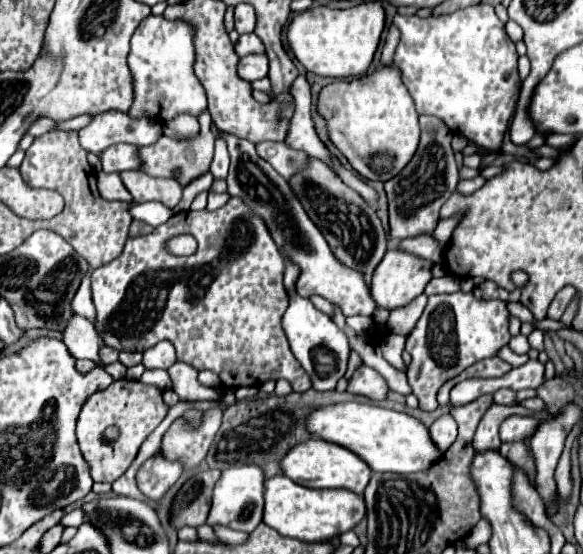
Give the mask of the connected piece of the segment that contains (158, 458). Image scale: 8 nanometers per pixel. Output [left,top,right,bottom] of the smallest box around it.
[136,453,182,501]

